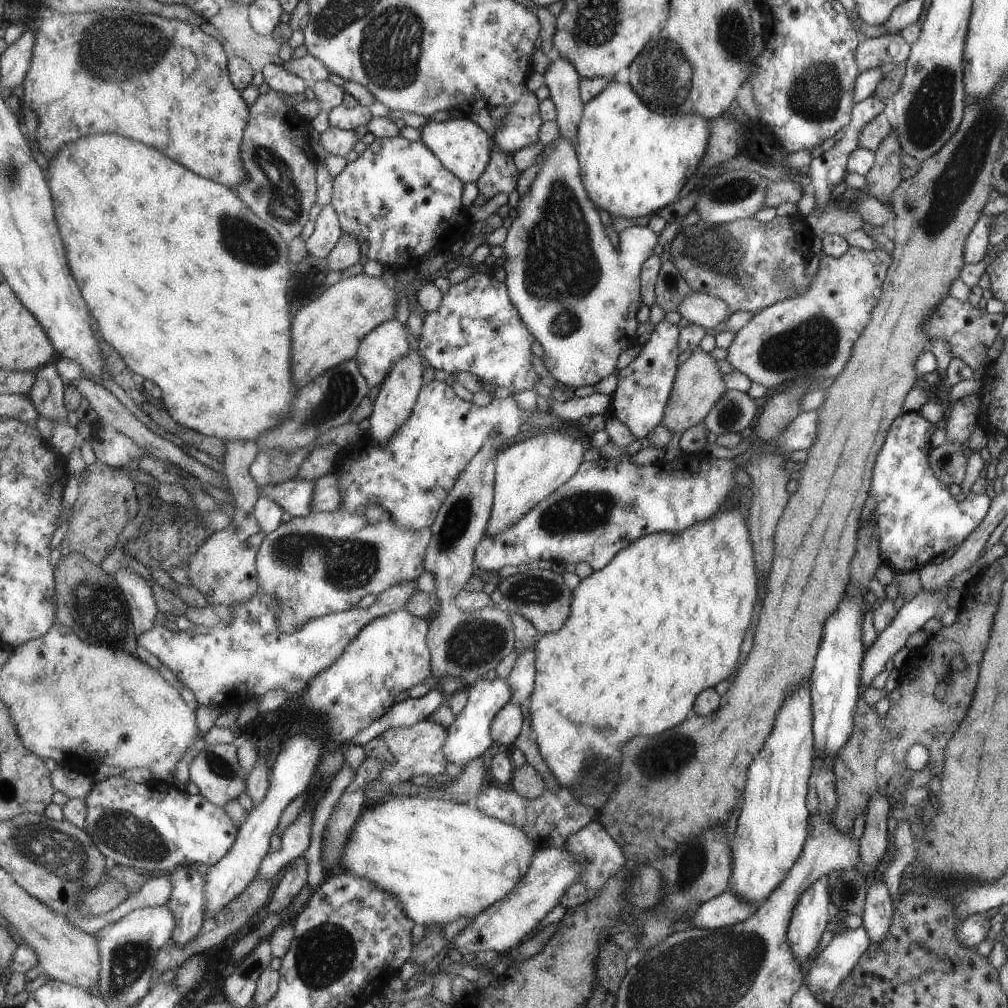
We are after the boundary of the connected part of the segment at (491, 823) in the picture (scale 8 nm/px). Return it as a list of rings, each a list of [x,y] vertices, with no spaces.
[[[406,795],[387,797],[362,810],[339,864],[344,872],[368,878],[380,890],[392,894],[412,922],[445,926],[458,918],[476,918],[488,906],[503,901],[514,892],[519,882],[527,876],[536,851],[535,842],[532,842],[527,831],[499,818],[492,818],[479,807],[459,804],[454,800]]]

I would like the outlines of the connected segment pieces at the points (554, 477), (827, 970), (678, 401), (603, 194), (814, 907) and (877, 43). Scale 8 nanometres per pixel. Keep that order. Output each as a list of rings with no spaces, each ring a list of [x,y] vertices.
[[[541,430],[541,432],[530,436],[530,438],[518,440],[515,444],[511,443],[510,446],[504,445],[496,455],[495,493],[485,536],[495,537],[496,534],[502,534],[504,530],[516,526],[516,522],[520,522],[520,518],[524,514],[530,513],[543,498],[554,493],[559,486],[574,477],[579,472],[579,466],[584,460],[582,456],[588,454],[588,449],[592,446],[588,436],[589,434],[570,434],[570,431],[564,432],[564,430]]]
[[[864,925],[834,935],[828,946],[812,960],[808,974],[804,975],[810,994],[816,998],[817,994],[834,992],[870,945],[870,935]]]
[[[696,348],[688,360],[679,366],[661,424],[666,426],[672,434],[681,434],[681,436],[692,426],[699,425],[715,404],[729,392],[722,380],[722,373],[718,368],[718,360],[712,358],[708,352]]]
[[[610,79],[610,84],[584,105],[582,110],[582,120],[578,124],[578,132],[576,132],[575,150],[578,152],[579,166],[583,182],[587,188],[588,195],[591,196],[592,202],[596,204],[599,210],[606,210],[608,214],[612,214],[614,218],[646,218],[646,216],[654,215],[658,210],[668,206],[678,200],[678,194],[684,184],[690,180],[692,175],[699,168],[700,162],[707,154],[707,145],[710,144],[711,128],[710,122],[703,115],[696,114],[660,114],[655,111],[649,104],[636,92],[630,83],[618,82]]]
[[[824,875],[804,893],[791,918],[787,930],[788,942],[795,951],[796,964],[802,968],[804,960],[814,952],[822,932],[828,926],[829,875]]]
[[[887,33],[881,37],[864,40],[856,53],[856,62],[859,62],[860,72],[864,72],[876,68],[879,64],[898,65],[904,62],[910,53],[911,44],[908,44],[900,33]]]

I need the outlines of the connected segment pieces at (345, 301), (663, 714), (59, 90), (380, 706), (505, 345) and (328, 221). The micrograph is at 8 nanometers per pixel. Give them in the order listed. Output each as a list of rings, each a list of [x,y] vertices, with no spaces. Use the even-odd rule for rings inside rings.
[[[364,273],[340,279],[329,286],[320,298],[298,310],[292,321],[291,339],[294,347],[292,358],[292,378],[296,386],[304,388],[327,370],[334,369],[348,359],[356,357],[356,352],[364,337],[396,316],[398,300],[396,290],[388,280],[370,277]]]
[[[732,507],[726,511],[718,510],[712,517],[694,522],[682,532],[656,532],[644,535],[638,541],[631,542],[616,554],[614,560],[603,569],[594,571],[590,576],[580,580],[573,590],[570,604],[570,614],[562,628],[553,633],[543,633],[534,645],[536,654],[535,685],[527,705],[530,708],[530,724],[532,725],[533,738],[538,744],[538,750],[546,762],[552,776],[556,778],[561,788],[575,788],[582,782],[580,772],[582,764],[588,758],[598,755],[608,755],[614,764],[620,765],[623,746],[636,736],[660,736],[664,730],[676,727],[692,714],[698,692],[704,688],[712,688],[718,682],[726,680],[736,670],[736,660],[740,654],[744,630],[752,618],[754,602],[758,598],[756,586],[756,568],[754,568],[754,552],[748,538],[748,528],[744,516],[738,509]]]
[[[43,6],[31,11],[28,18],[25,30],[36,32],[35,60],[21,92],[23,105],[40,120],[37,140],[47,158],[56,158],[62,148],[82,140],[82,136],[120,134],[144,142],[146,146],[156,146],[156,150],[164,150],[168,158],[184,162],[188,170],[214,178],[216,140],[222,156],[218,160],[220,184],[233,188],[243,180],[243,132],[251,112],[235,83],[228,78],[228,58],[215,37],[190,22],[122,9],[62,13]]]
[[[404,608],[375,618],[370,624],[364,625],[339,658],[336,658],[328,668],[320,670],[308,682],[306,690],[302,691],[303,696],[300,696],[302,702],[300,706],[307,711],[312,708],[318,715],[324,717],[330,728],[331,744],[350,742],[360,730],[367,729],[372,722],[376,722],[390,712],[397,704],[396,697],[400,693],[413,688],[418,682],[422,683],[422,680],[430,674],[431,647],[427,645],[428,628],[431,628],[431,624],[428,624],[424,618],[417,617]]]
[[[475,270],[467,280],[451,285],[448,292],[443,294],[437,310],[426,312],[422,334],[417,340],[420,353],[436,370],[450,373],[472,372],[479,376],[483,383],[490,382],[494,386],[508,388],[511,394],[518,390],[533,390],[538,382],[538,374],[532,368],[532,358],[535,354],[530,349],[537,338],[520,318],[519,309],[512,302],[511,295],[506,290],[506,283],[502,284],[500,274],[482,274]]]
[[[331,204],[324,205],[316,218],[312,235],[305,240],[306,250],[316,258],[327,258],[342,233],[338,213]]]

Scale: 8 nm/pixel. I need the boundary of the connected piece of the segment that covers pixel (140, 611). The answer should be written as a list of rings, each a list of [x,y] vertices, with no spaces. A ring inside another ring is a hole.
[[[126,566],[120,567],[113,576],[118,580],[124,594],[128,596],[136,625],[136,636],[140,636],[142,632],[146,632],[150,628],[156,628],[158,626],[156,614],[159,610],[147,580],[137,575],[136,570]]]

